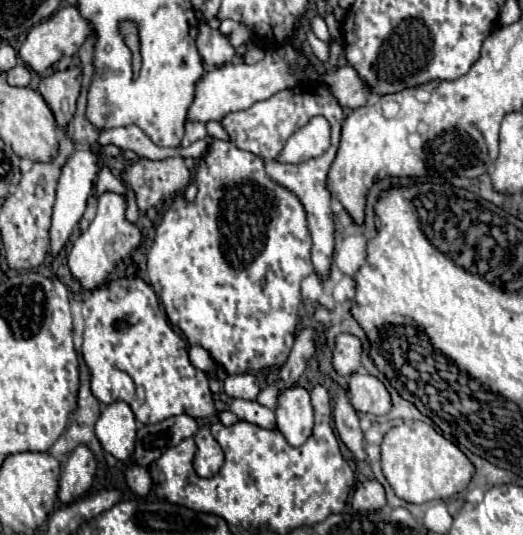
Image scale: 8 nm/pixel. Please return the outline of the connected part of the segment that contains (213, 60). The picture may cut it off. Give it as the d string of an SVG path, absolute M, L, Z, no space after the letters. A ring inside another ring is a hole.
M206 23L200 25L196 45L198 45L198 53L204 59L204 63L214 65L214 67L220 67L236 57L236 51L234 51L228 35L220 33L218 29L212 29Z

